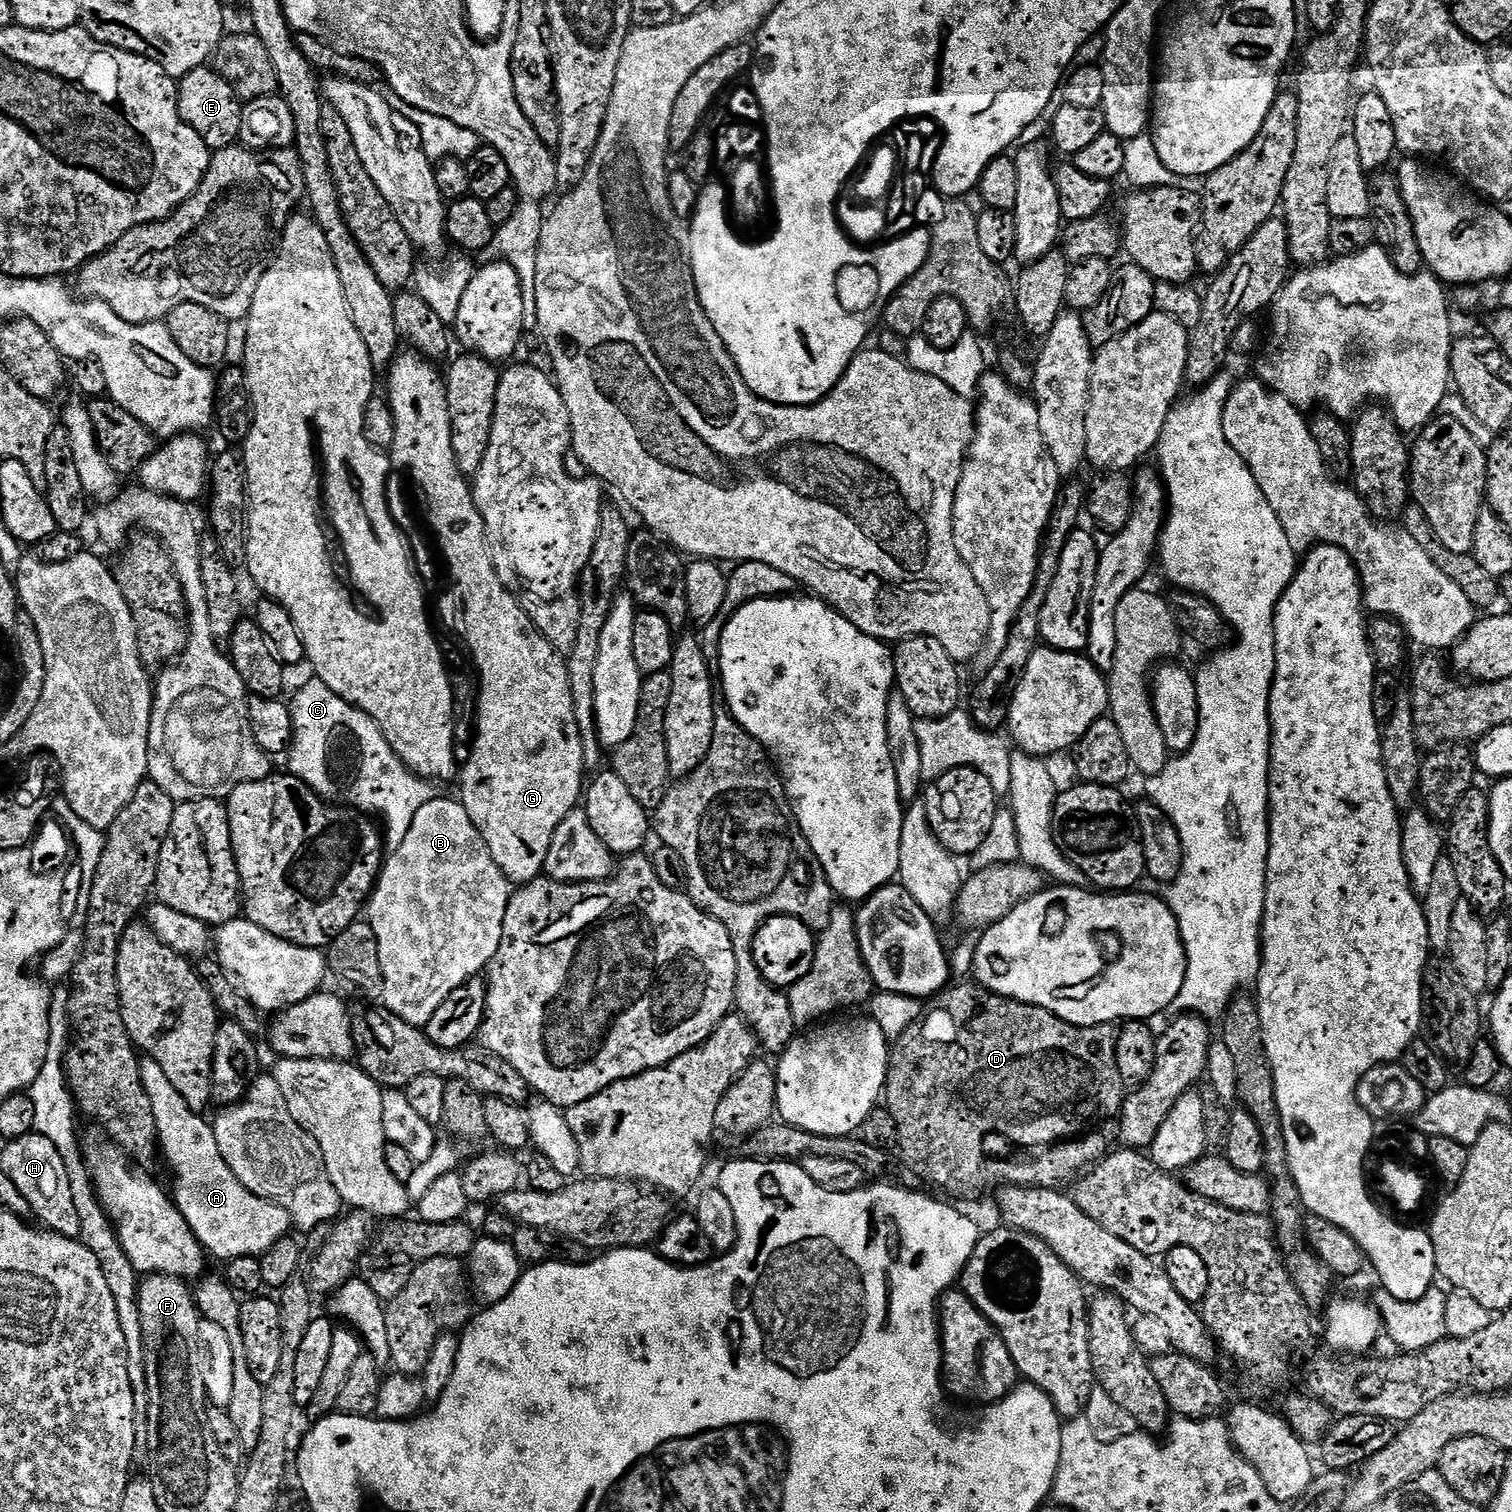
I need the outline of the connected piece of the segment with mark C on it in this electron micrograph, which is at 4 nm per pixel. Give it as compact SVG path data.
M315 676L309 677L309 680L297 690L293 700L290 700L289 707L294 726L293 743L288 749L289 773L298 777L314 792L324 796L327 790L331 791L334 786L334 776L331 776L328 764L330 740L338 726L352 734L356 730L356 724L360 724L360 716L368 715L338 697L326 682Z

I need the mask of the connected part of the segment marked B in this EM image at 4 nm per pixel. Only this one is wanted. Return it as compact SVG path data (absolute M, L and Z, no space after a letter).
M433 798L430 802L426 802L426 806L422 806L422 810L418 810L418 814L414 814L414 822L410 822L410 830L406 834L406 838L402 838L402 842L395 845L391 849L390 855L385 859L384 867L380 870L380 879L376 881L376 886L366 904L367 923L371 924L374 934L378 938L380 965L384 975L382 1003L385 1005L383 1004L383 1007L391 1015L402 1018L408 1024L413 1024L416 1028L424 1028L430 1022L430 1018L433 1018L435 1011L456 990L472 977L479 977L487 969L488 963L494 958L494 954L502 942L502 922L506 922L506 906L510 902L513 891L513 885L502 874L498 862L494 862L478 826L474 826L470 814L466 814L464 805L460 803L459 799Z

